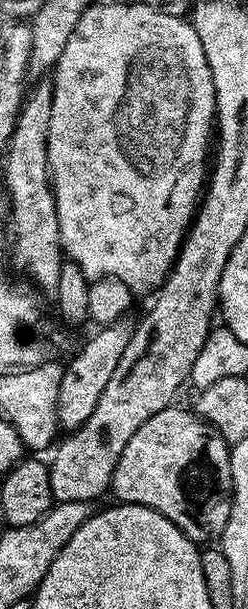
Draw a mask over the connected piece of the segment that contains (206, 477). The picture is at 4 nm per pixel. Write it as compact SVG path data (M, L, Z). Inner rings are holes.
M169 407L158 411L158 415L150 415L150 419L146 419L146 423L142 423L142 427L138 427L138 431L134 431L130 443L126 443L125 449L122 451L122 459L118 459L118 467L114 467L114 475L112 476L112 484L110 486L111 496L116 496L115 500L120 503L146 505L156 512L160 512L166 519L170 519L182 530L190 540L197 543L212 543L215 539L223 538L226 531L226 523L230 519L230 507L232 506L232 450L226 439L222 439L222 435L209 421L203 421L195 411L191 408L176 409L177 407Z

